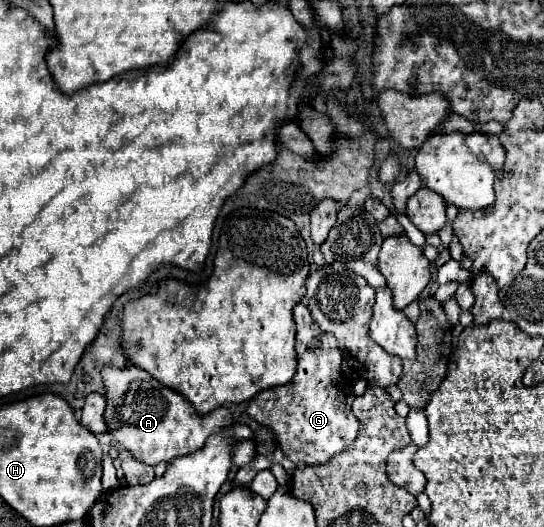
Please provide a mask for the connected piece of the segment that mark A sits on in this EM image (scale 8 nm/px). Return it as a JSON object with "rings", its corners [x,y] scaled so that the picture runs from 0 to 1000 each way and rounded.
{"rings":[[[233,694],[233,698],[193,698],[189,702],[189,729],[193,729],[193,755],[197,755],[197,778],[193,778],[193,801],[197,812],[204,816],[208,831],[222,843],[222,850],[237,854],[244,869],[252,869],[256,877],[278,880],[285,884],[289,877],[307,877],[322,865],[340,865],[351,858],[362,858],[373,850],[377,835],[392,824],[403,820],[410,808],[421,808],[428,801],[428,789],[417,774],[395,774],[392,782],[366,789],[355,770],[347,770],[347,763],[340,755],[333,755],[333,748],[318,744],[314,736],[300,732],[296,725],[289,725],[278,710],[270,710],[267,702],[252,698],[252,694]]]}

